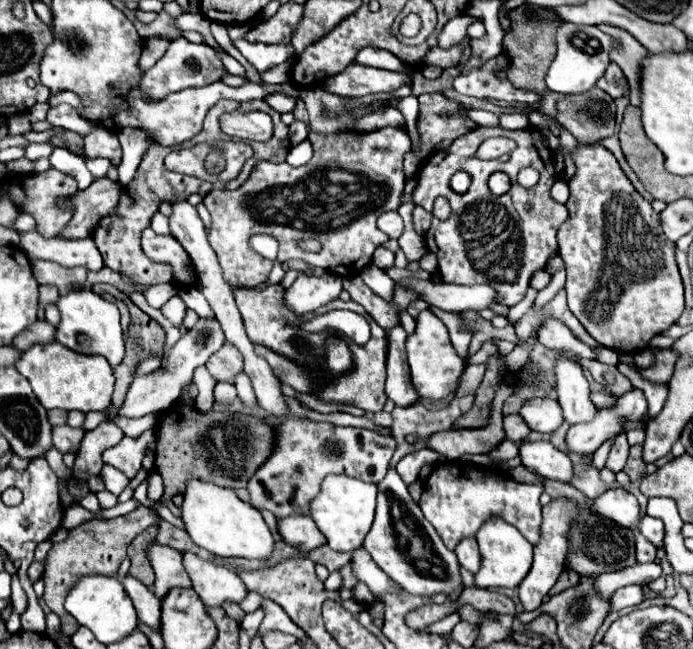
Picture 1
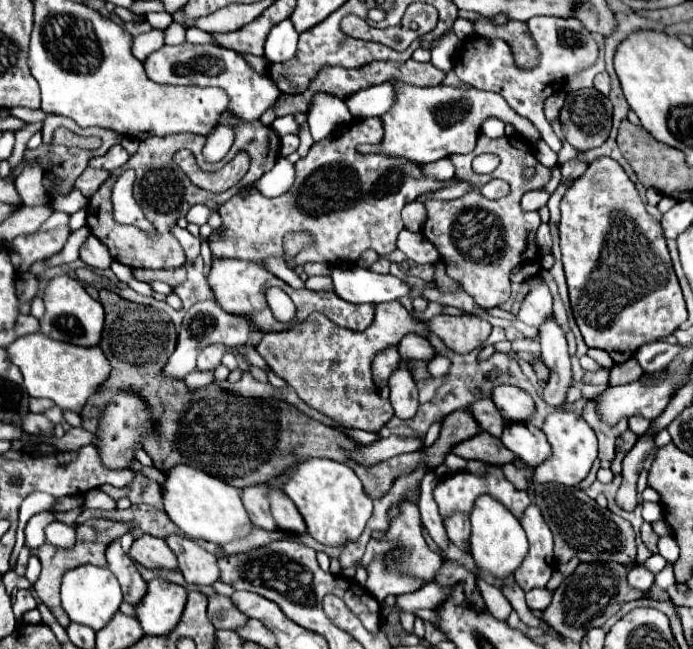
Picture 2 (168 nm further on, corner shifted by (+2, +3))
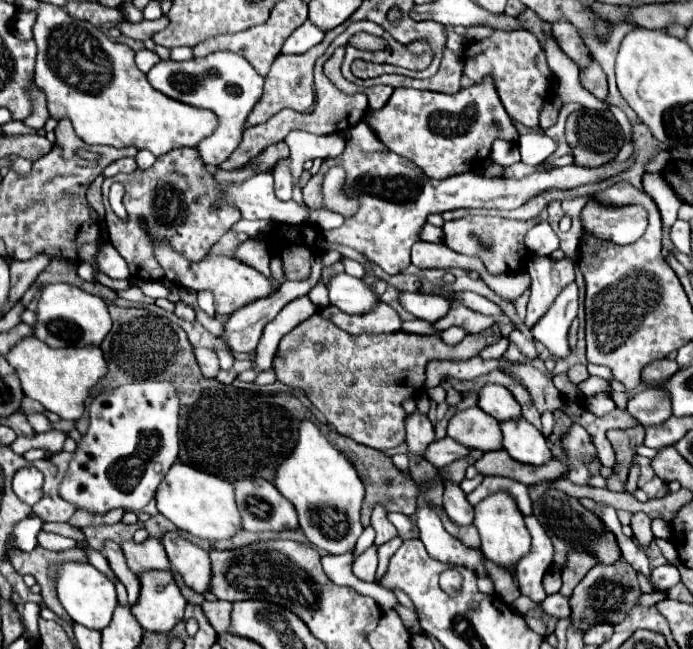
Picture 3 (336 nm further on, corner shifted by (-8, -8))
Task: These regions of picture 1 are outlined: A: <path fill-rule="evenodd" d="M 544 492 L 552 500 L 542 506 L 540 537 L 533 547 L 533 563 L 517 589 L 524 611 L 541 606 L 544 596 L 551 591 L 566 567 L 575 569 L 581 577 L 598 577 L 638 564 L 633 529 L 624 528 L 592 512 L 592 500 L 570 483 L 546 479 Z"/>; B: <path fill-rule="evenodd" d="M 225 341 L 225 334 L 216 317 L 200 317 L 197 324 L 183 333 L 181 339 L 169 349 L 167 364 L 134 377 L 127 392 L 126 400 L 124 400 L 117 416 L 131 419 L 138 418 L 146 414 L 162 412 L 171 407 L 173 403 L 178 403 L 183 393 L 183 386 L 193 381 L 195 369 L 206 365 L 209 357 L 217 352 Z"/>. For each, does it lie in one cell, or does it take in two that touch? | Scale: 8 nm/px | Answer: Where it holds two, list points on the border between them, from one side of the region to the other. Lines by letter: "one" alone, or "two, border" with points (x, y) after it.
A: two, border (552, 499), (570, 499), (577, 508), (567, 531), (566, 566)
B: one

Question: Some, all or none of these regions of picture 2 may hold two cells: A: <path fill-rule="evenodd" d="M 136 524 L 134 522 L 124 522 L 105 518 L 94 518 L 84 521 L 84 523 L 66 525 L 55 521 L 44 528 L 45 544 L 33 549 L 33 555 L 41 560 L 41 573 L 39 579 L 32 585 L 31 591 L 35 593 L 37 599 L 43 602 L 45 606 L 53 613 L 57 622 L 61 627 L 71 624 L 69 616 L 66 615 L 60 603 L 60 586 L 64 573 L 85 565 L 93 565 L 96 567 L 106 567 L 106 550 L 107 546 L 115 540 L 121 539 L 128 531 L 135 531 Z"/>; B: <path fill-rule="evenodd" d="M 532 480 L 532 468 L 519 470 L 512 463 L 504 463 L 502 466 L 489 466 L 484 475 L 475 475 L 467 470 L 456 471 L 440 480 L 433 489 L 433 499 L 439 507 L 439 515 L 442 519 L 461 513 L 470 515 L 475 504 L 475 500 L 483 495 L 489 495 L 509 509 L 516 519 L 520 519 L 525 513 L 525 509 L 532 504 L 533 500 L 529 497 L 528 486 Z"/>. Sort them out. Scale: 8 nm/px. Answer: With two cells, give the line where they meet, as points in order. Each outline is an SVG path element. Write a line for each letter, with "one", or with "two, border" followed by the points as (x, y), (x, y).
A: two, border (75, 525), (75, 542), (72, 547), (62, 547), (46, 542)
B: two, border (501, 466), (500, 468), (504, 476), (515, 487), (526, 490)

